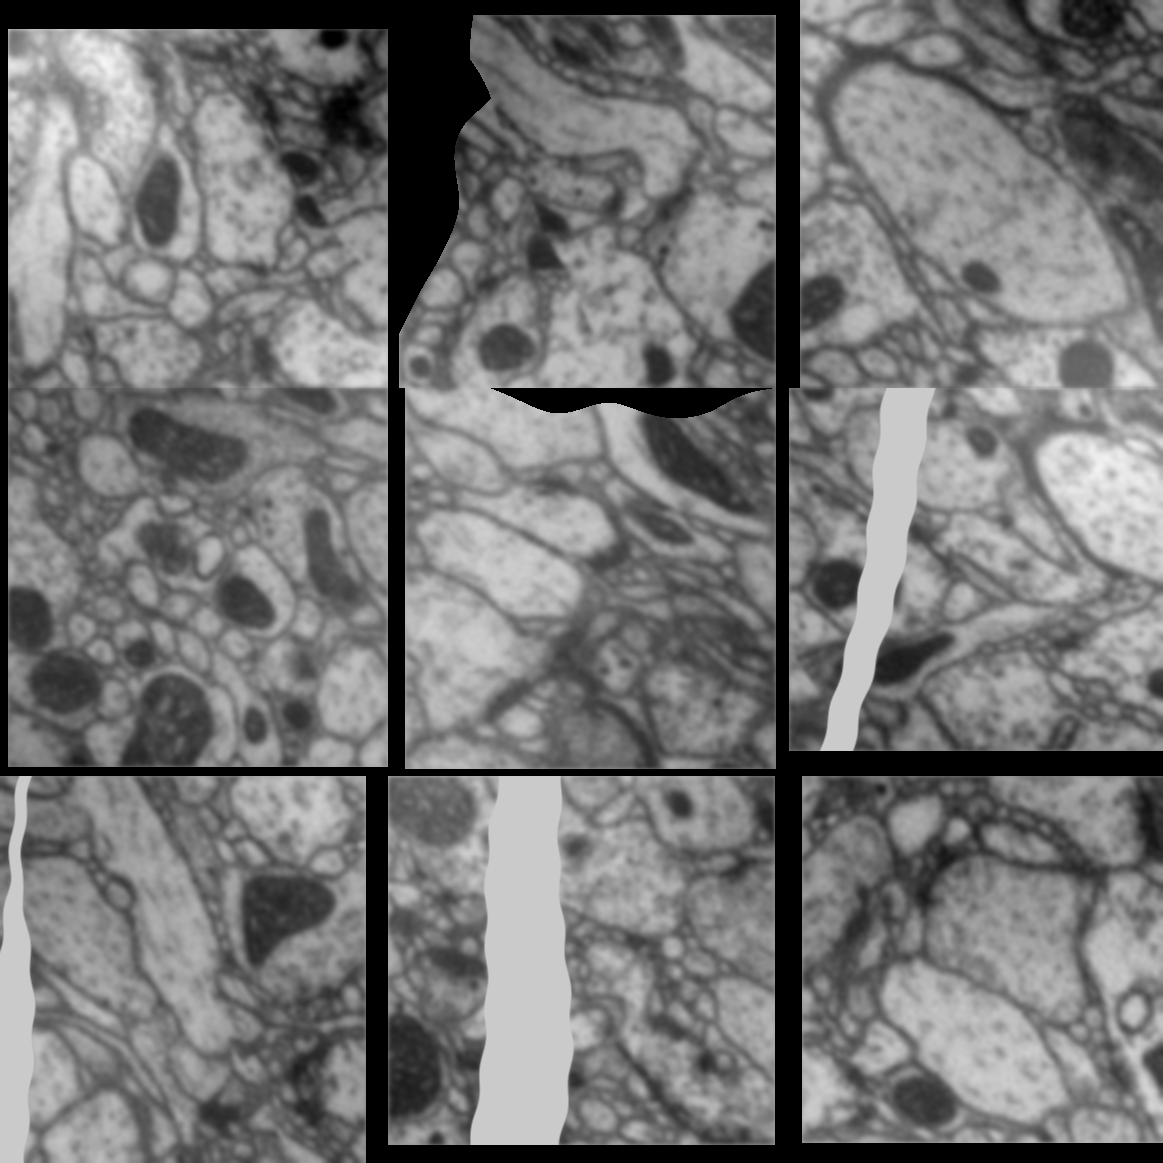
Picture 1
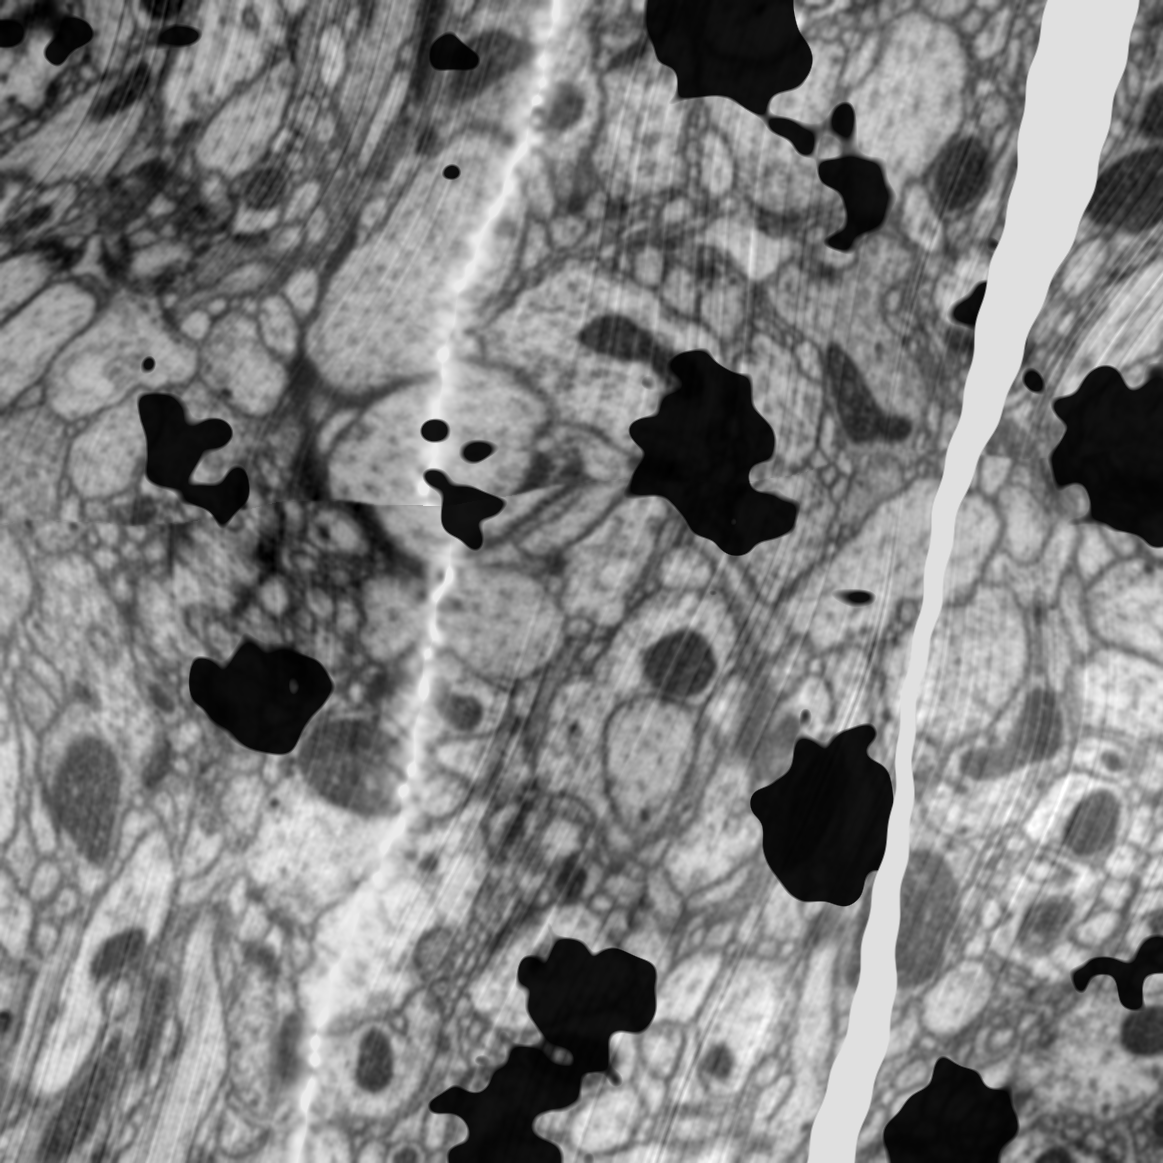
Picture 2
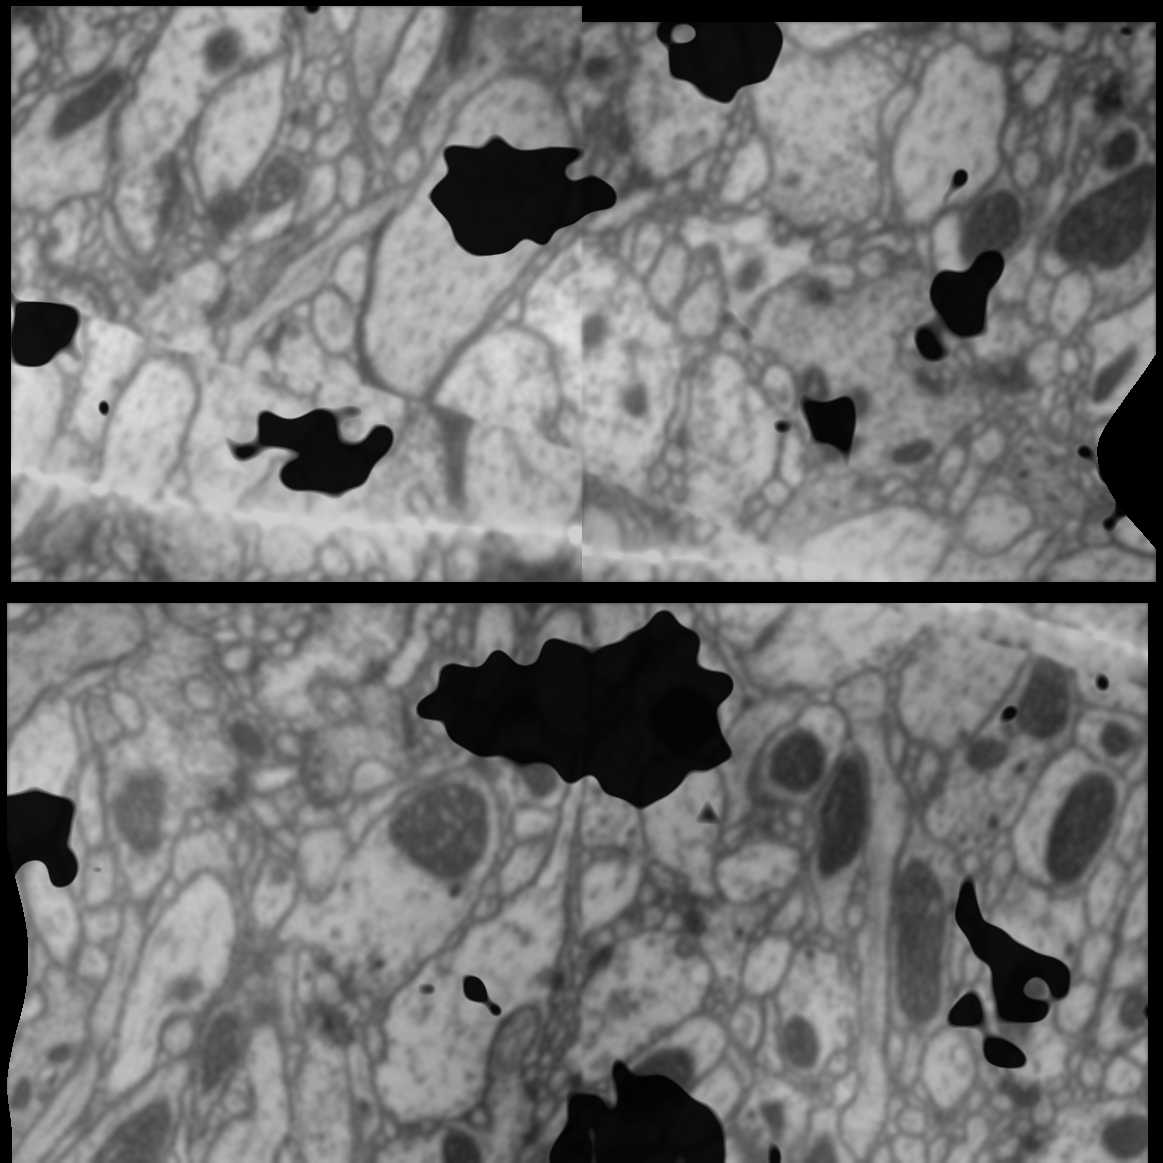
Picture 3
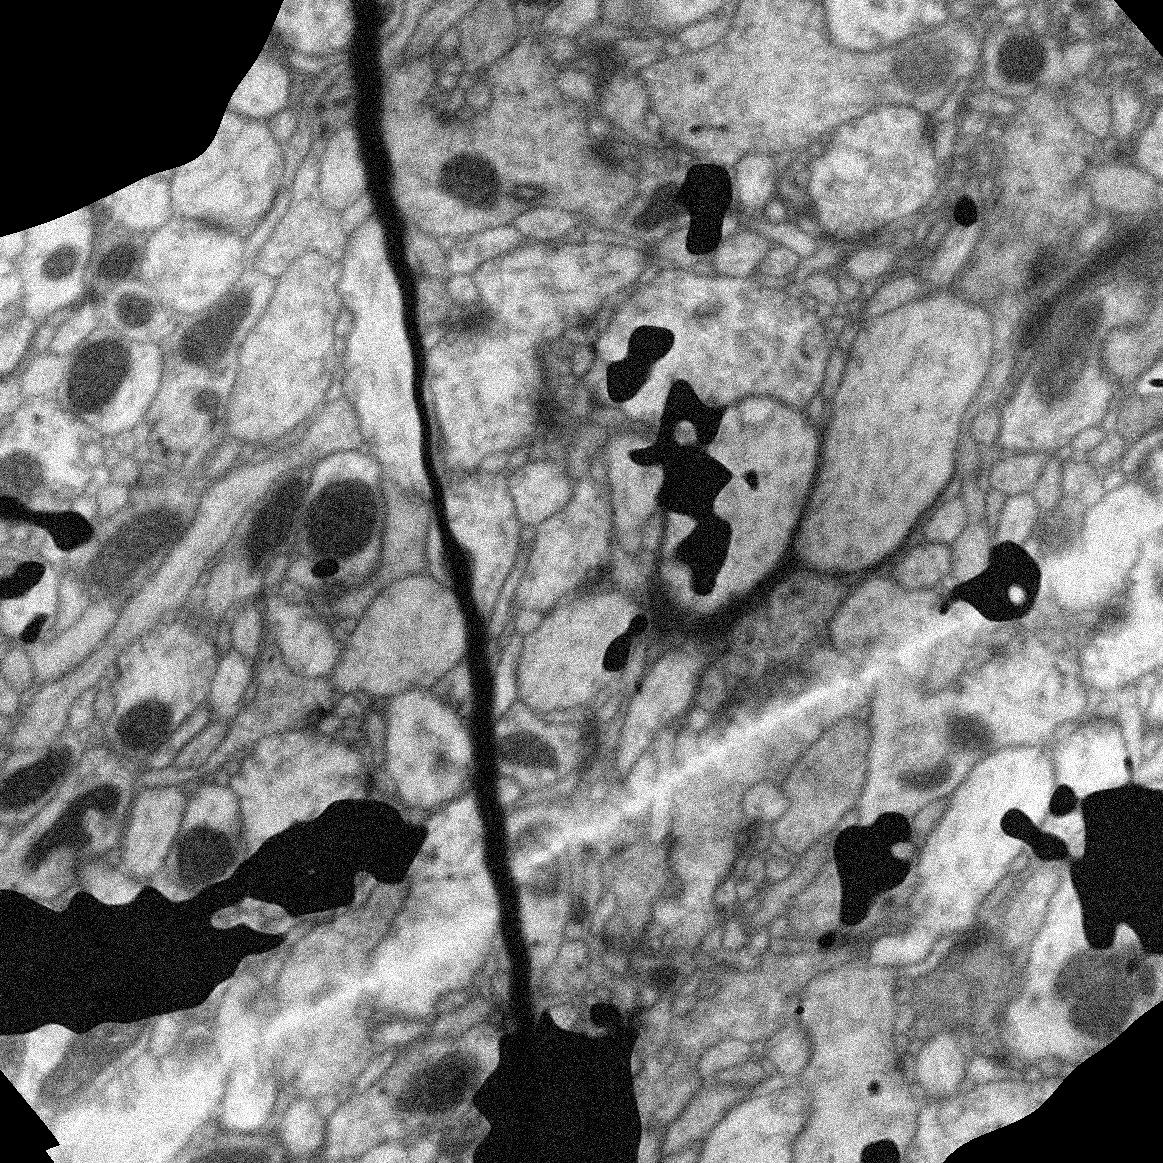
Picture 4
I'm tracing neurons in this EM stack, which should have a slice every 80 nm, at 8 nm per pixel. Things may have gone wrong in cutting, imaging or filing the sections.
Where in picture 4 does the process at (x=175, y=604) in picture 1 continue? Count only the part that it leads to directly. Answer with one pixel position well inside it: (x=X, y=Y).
(x=3, y=399)

